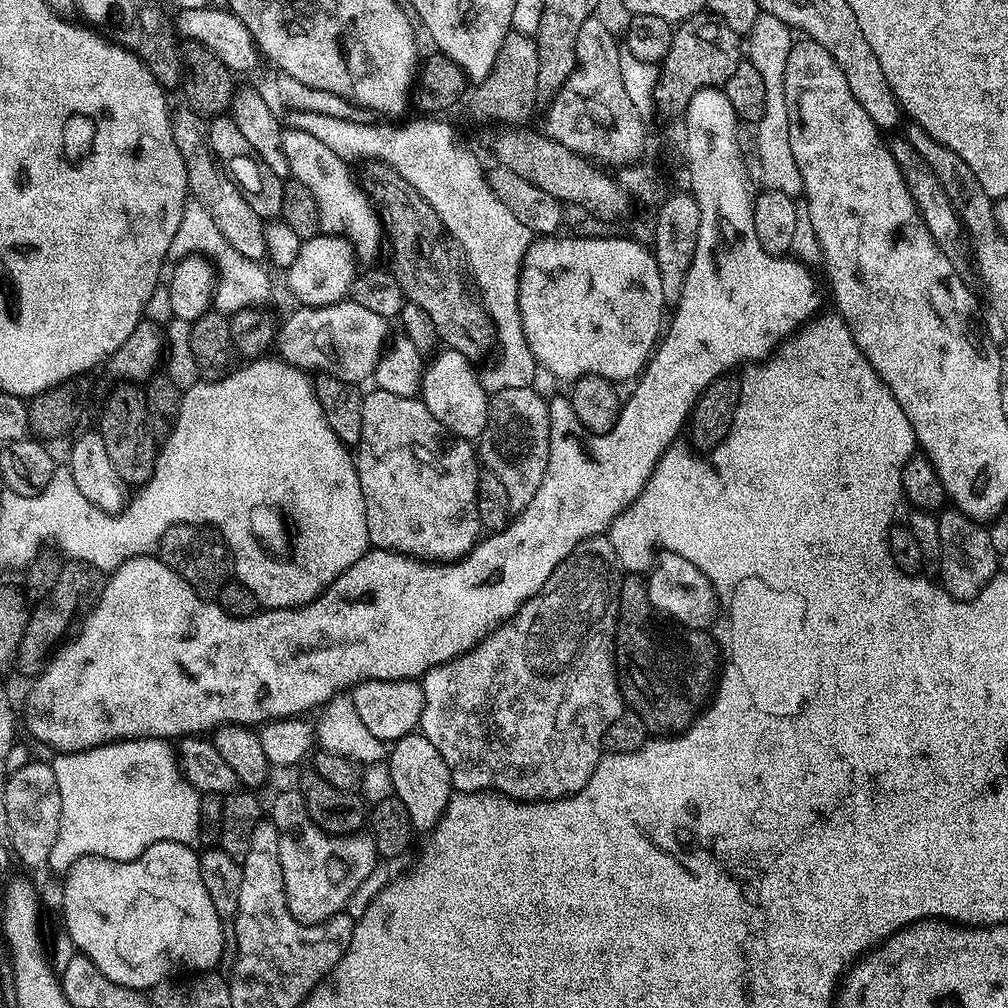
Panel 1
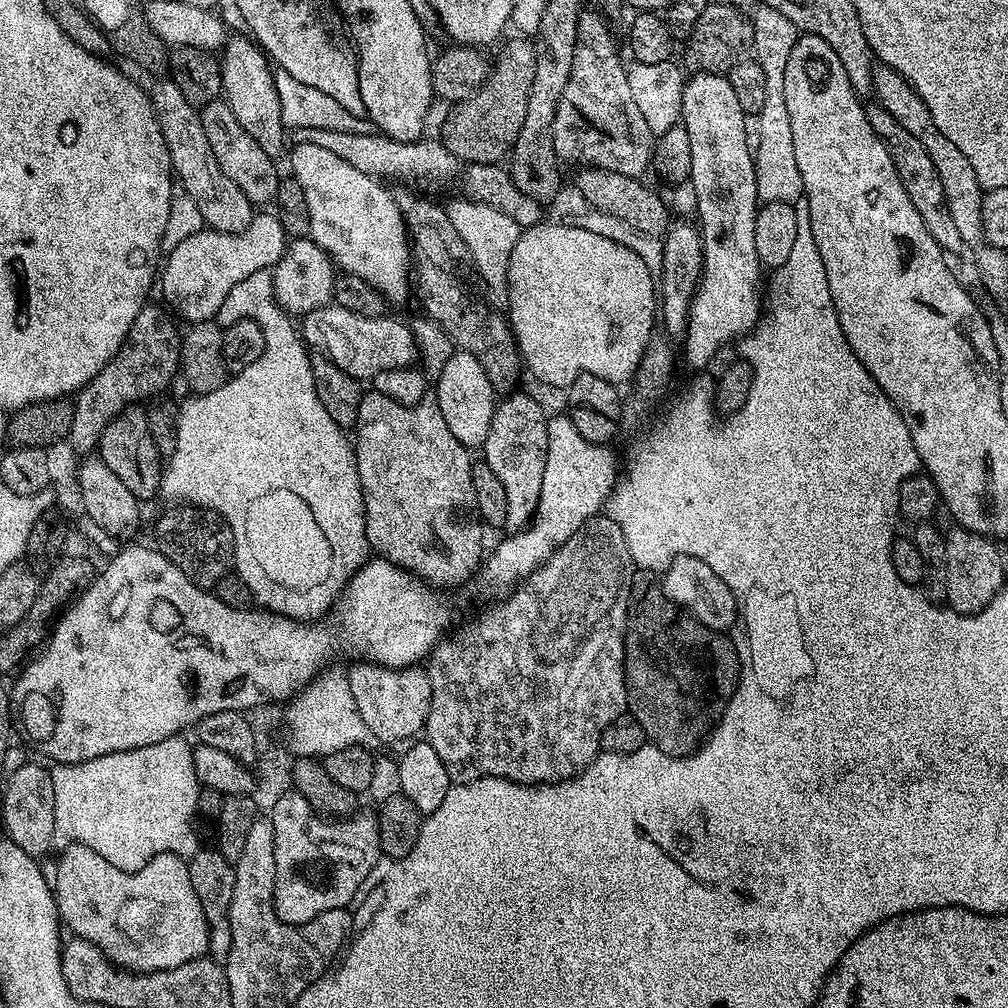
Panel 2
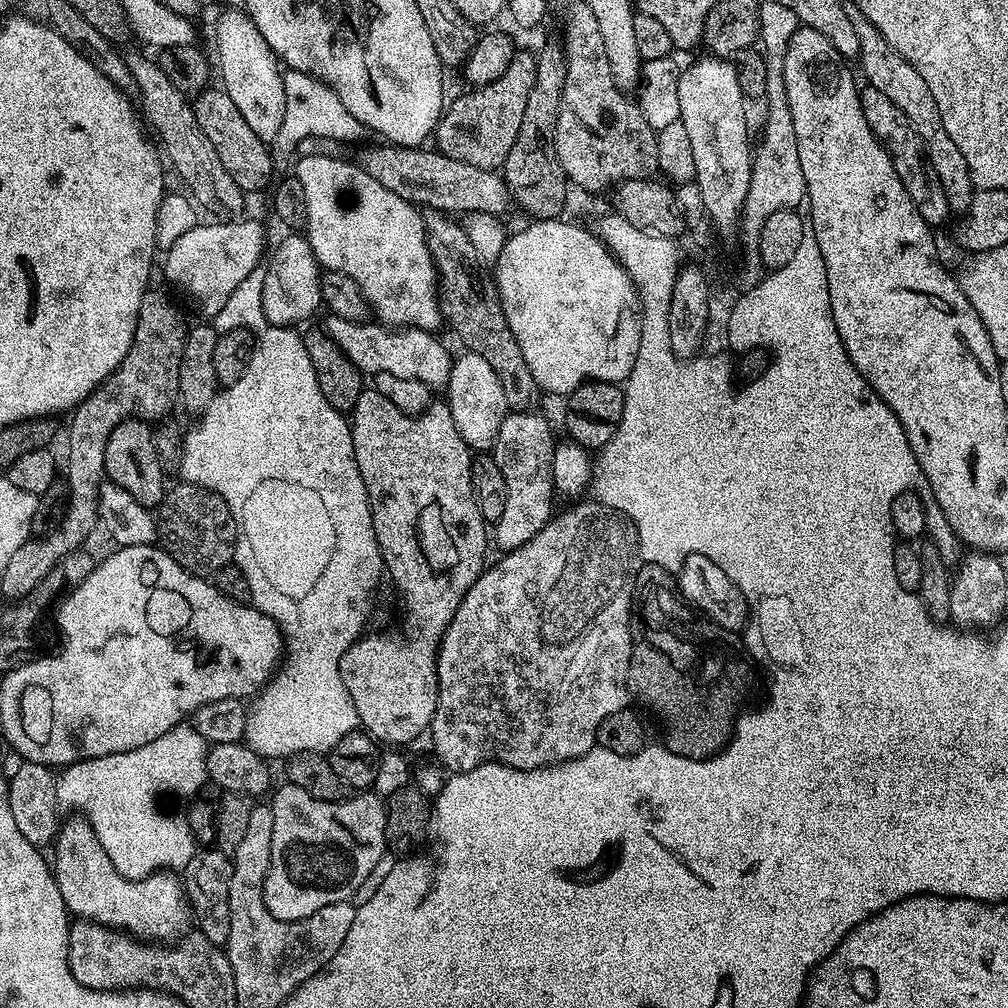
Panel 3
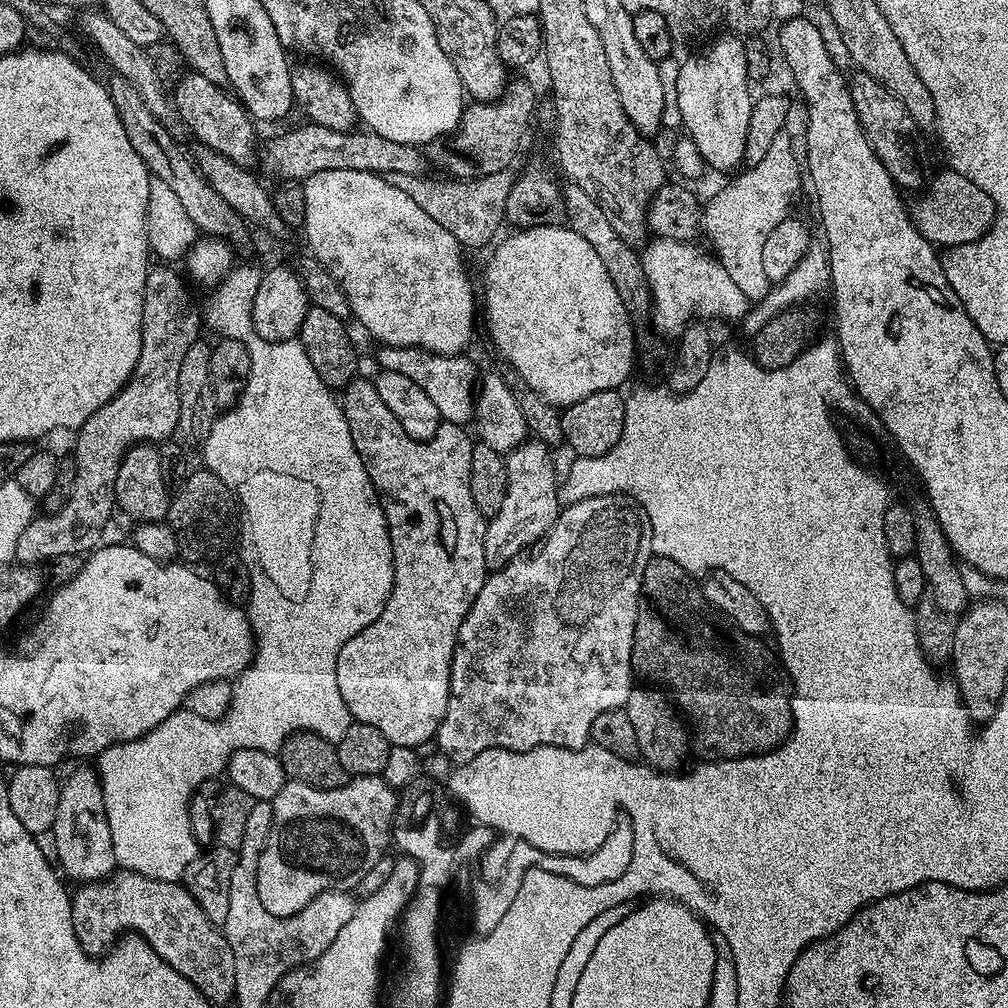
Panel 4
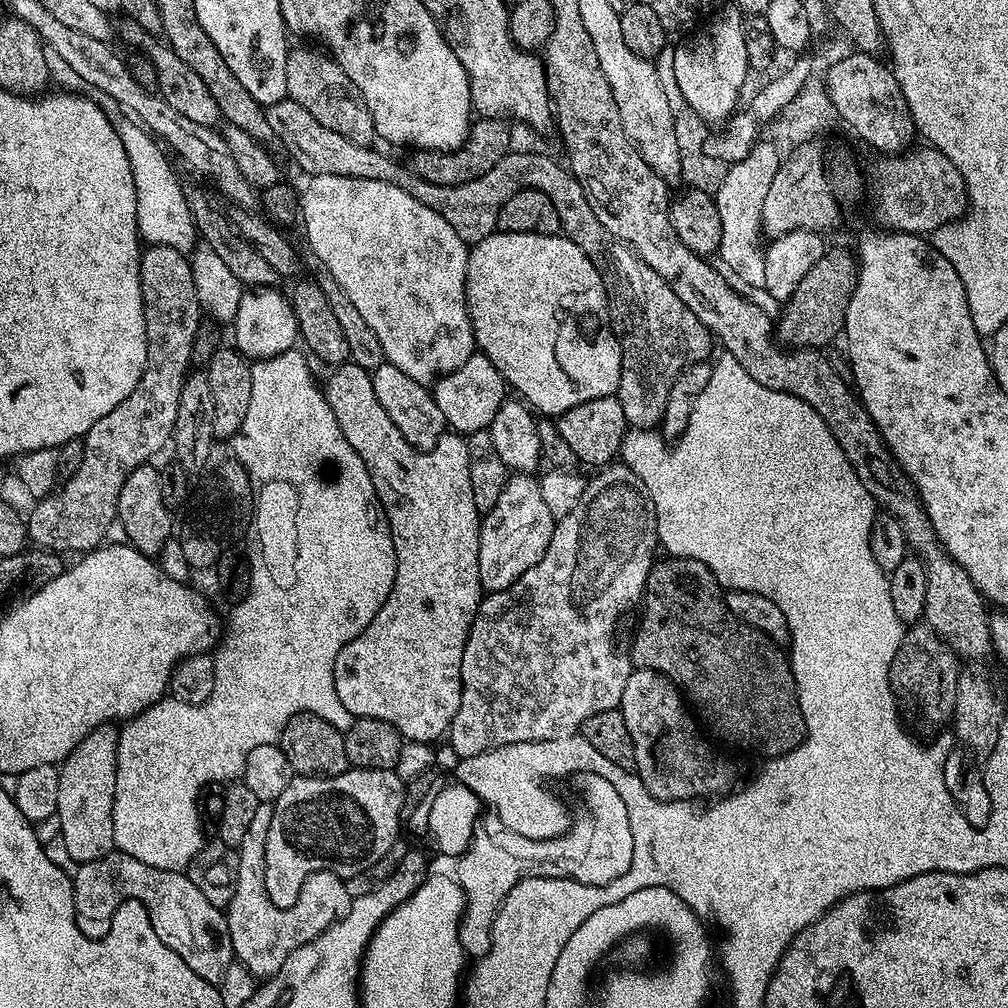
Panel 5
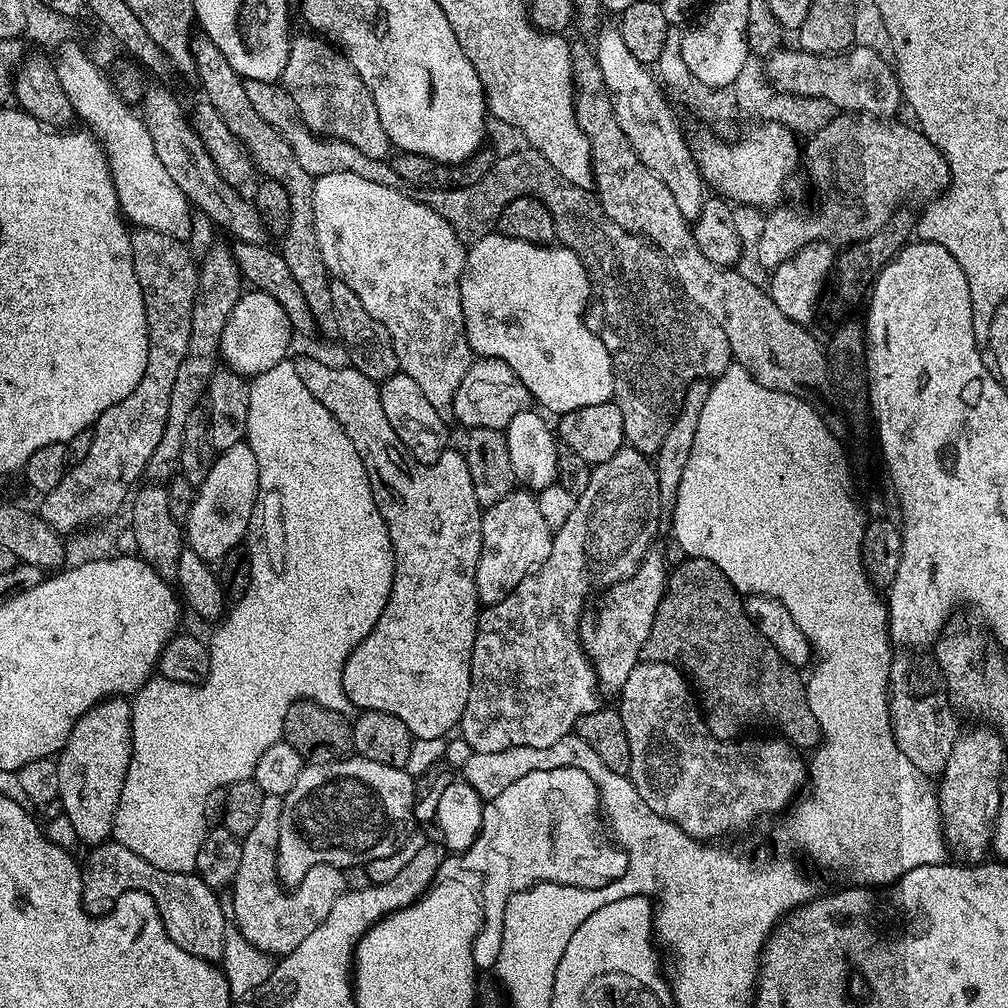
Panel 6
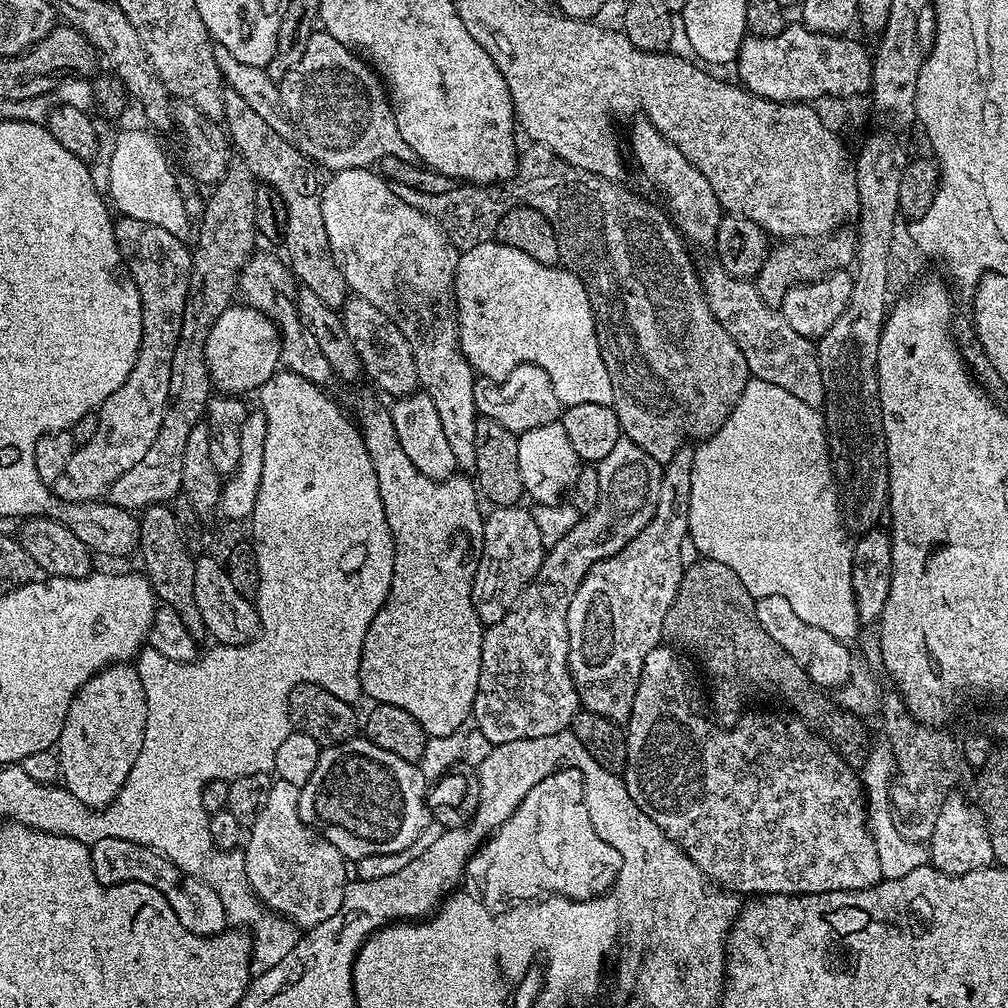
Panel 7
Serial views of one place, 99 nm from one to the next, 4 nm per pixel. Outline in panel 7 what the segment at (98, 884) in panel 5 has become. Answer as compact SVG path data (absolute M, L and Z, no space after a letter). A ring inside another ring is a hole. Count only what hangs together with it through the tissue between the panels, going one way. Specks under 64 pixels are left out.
M102 838L91 844L90 851L92 853L94 878L100 884L146 882L160 891L166 898L166 902L170 902L170 910L174 910L178 922L182 926L186 926L186 930L190 930L199 936L216 936L225 931L228 919L226 918L226 910L222 910L222 901L218 899L218 894L214 894L214 890L210 890L210 886L206 886L200 880L195 880L193 876L185 876L179 868L174 867L166 857L160 856L153 848L147 848L134 842L126 842L122 838Z

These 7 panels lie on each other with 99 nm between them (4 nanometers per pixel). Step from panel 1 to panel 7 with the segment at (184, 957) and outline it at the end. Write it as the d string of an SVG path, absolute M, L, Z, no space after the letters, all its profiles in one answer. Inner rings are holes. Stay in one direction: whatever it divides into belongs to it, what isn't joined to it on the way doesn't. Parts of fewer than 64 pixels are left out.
M121 662L118 664L109 664L107 668L102 668L96 672L82 687L76 691L76 697L70 702L70 710L66 714L66 722L62 726L60 743L58 745L58 755L60 757L60 780L63 787L68 789L78 802L82 802L87 808L99 810L112 803L112 799L120 793L126 778L130 774L130 769L134 767L134 762L138 759L138 750L142 750L142 738L144 737L144 727L146 726L146 698L144 697L144 687L138 678L135 667L131 663Z

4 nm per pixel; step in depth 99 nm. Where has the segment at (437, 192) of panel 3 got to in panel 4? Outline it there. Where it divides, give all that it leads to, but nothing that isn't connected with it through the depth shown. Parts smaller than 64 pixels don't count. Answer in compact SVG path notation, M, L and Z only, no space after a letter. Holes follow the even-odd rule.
M305 123L305 128L294 132L284 132L273 140L263 141L262 151L258 156L261 164L277 181L299 180L301 182L318 174L322 170L358 170L374 172L387 178L390 174L421 175L426 168L426 156L417 145L406 142L390 142L382 134L367 130L339 132L330 130L321 124Z

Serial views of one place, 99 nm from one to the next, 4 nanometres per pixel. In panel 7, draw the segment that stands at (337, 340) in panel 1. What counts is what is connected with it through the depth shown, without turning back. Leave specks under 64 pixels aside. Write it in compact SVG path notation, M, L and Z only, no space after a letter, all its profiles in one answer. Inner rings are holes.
M520 364L513 368L503 380L477 379L474 386L474 406L477 413L485 420L493 420L506 430L514 433L534 430L534 426L546 426L557 423L562 416L562 405L554 386L537 364Z

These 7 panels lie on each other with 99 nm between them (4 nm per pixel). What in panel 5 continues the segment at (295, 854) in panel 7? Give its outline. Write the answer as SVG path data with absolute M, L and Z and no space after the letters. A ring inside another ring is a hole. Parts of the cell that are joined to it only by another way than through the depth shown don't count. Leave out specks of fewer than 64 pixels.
M261 802L258 811L246 830L239 846L238 878L234 886L234 898L226 909L228 933L235 959L250 969L257 978L267 978L280 969L282 962L298 946L311 944L324 932L329 931L335 920L348 915L354 906L354 896L348 893L343 879L332 872L315 872L304 879L300 897L289 908L279 908L270 902L264 881L266 862L266 834L270 834L272 804Z

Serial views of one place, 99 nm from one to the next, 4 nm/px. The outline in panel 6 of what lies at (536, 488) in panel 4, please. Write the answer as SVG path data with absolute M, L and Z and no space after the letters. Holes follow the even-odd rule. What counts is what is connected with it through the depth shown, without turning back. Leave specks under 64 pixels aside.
M514 490L502 498L494 506L483 513L482 546L476 567L476 592L480 596L480 604L491 606L502 602L506 594L518 586L535 572L546 558L550 558L550 546L554 529L542 518L542 510L538 510L535 495L528 490Z

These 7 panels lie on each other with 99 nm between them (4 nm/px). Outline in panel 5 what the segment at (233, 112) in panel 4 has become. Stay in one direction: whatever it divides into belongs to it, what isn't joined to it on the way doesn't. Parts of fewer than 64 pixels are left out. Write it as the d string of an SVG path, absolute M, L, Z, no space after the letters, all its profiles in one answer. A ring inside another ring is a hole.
M124 18L120 26L118 24L118 36L121 36L130 47L137 48L152 63L152 68L156 71L156 84L160 87L156 87L158 95L174 110L178 110L183 117L190 118L199 126L215 129L221 123L222 117L218 104L211 97L210 90L206 90L206 82L202 82L202 78L198 78L198 74L194 74L194 70L190 70L190 66L186 66L186 62L182 62L178 54L174 54L169 44L146 31L137 20L131 18Z

